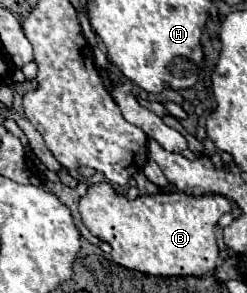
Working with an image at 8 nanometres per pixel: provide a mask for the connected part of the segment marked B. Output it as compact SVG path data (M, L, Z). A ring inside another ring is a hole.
M109 182L89 186L79 202L81 222L103 242L113 246L111 258L151 276L203 276L217 266L215 226L231 210L231 202L219 194L189 196L185 192L159 192L127 200Z

